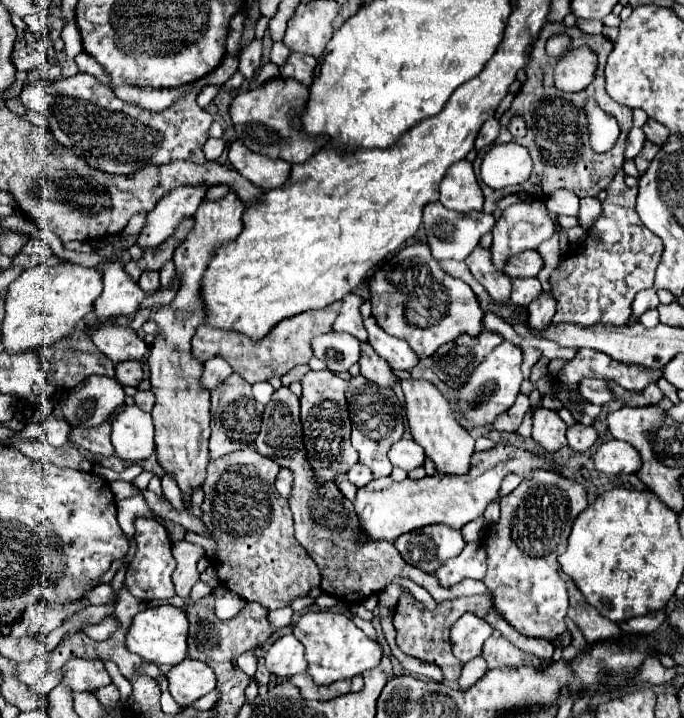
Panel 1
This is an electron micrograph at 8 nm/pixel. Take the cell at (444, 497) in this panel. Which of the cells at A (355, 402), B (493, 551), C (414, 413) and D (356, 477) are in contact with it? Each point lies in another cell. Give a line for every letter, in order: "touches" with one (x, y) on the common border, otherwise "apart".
A: touches (381, 477)
B: touches (539, 468)
C: touches (458, 475)
D: touches (366, 484)

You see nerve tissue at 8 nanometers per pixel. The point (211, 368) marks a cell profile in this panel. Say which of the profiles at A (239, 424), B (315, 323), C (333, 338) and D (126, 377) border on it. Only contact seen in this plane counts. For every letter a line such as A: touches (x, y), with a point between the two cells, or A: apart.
A: touches (221, 383)
B: touches (221, 358)
C: apart
D: apart

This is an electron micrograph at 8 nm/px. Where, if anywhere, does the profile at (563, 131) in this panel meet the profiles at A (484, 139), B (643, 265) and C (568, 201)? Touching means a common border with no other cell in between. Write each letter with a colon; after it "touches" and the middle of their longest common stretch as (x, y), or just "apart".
A: touches (498, 132)
B: touches (612, 178)
C: touches (563, 189)

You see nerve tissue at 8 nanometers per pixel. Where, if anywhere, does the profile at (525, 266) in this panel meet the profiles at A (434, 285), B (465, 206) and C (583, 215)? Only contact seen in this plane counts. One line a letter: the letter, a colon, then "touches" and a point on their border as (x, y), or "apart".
A: apart
B: apart
C: apart

